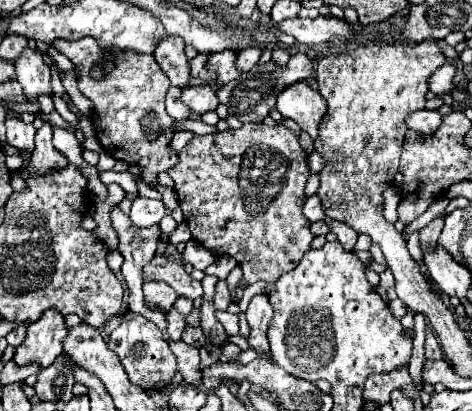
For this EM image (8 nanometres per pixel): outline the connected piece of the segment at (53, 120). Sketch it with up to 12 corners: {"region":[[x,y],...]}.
{"region":[[56,110],[49,115],[38,115],[52,126],[65,128],[74,132],[70,126]]}

